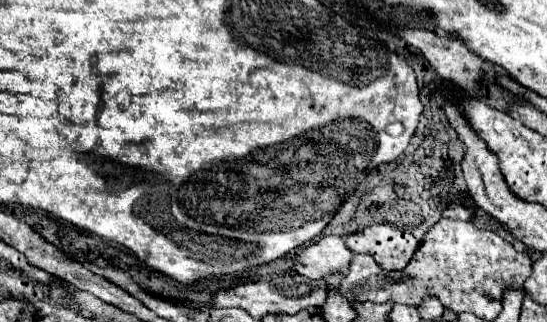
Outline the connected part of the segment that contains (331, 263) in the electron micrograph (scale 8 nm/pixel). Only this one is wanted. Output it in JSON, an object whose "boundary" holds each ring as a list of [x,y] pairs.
{"boundary":[[[323,237],[315,245],[297,255],[293,269],[309,279],[323,279],[327,275],[347,275],[355,253],[347,249],[341,237]]]}

